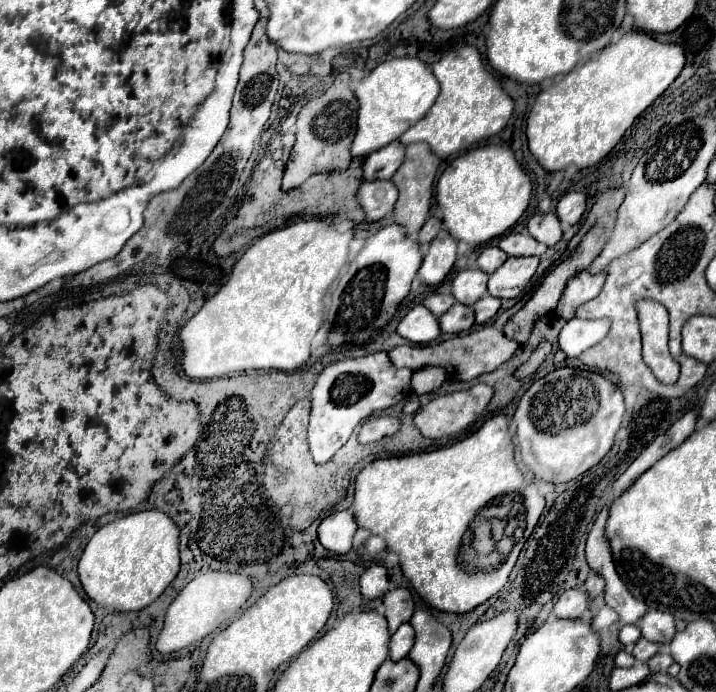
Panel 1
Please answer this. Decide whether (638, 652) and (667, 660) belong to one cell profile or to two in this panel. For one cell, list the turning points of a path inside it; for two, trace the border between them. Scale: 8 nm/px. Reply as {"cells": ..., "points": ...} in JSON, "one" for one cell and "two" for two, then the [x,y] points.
{"cells":"two","points":[[646,662],[649,661],[651,657],[658,655],[665,648]]}

